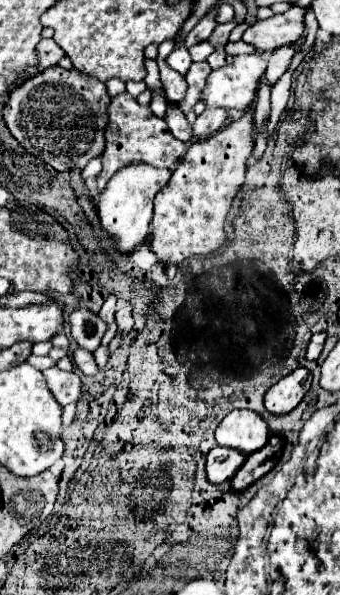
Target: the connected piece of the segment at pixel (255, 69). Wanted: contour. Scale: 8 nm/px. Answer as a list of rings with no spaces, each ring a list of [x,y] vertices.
[[[241,54],[229,66],[213,70],[201,98],[207,108],[243,110],[255,100],[257,84],[265,74],[265,62],[257,54]]]

